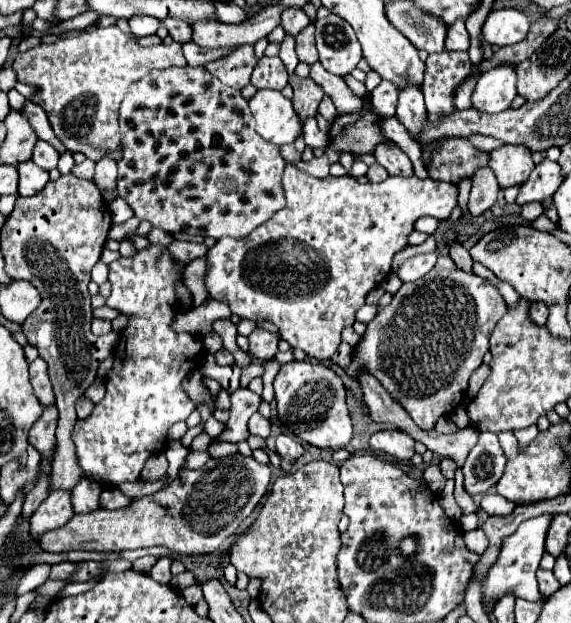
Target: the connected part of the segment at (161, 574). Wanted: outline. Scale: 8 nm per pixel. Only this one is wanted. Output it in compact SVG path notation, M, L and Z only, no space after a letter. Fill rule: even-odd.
M173 557L160 558L149 571L148 575L160 583L169 584L172 578L171 564L174 560Z

